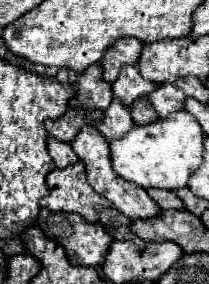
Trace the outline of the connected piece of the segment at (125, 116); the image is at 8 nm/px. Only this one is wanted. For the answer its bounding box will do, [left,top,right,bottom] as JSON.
[94,96,134,142]

